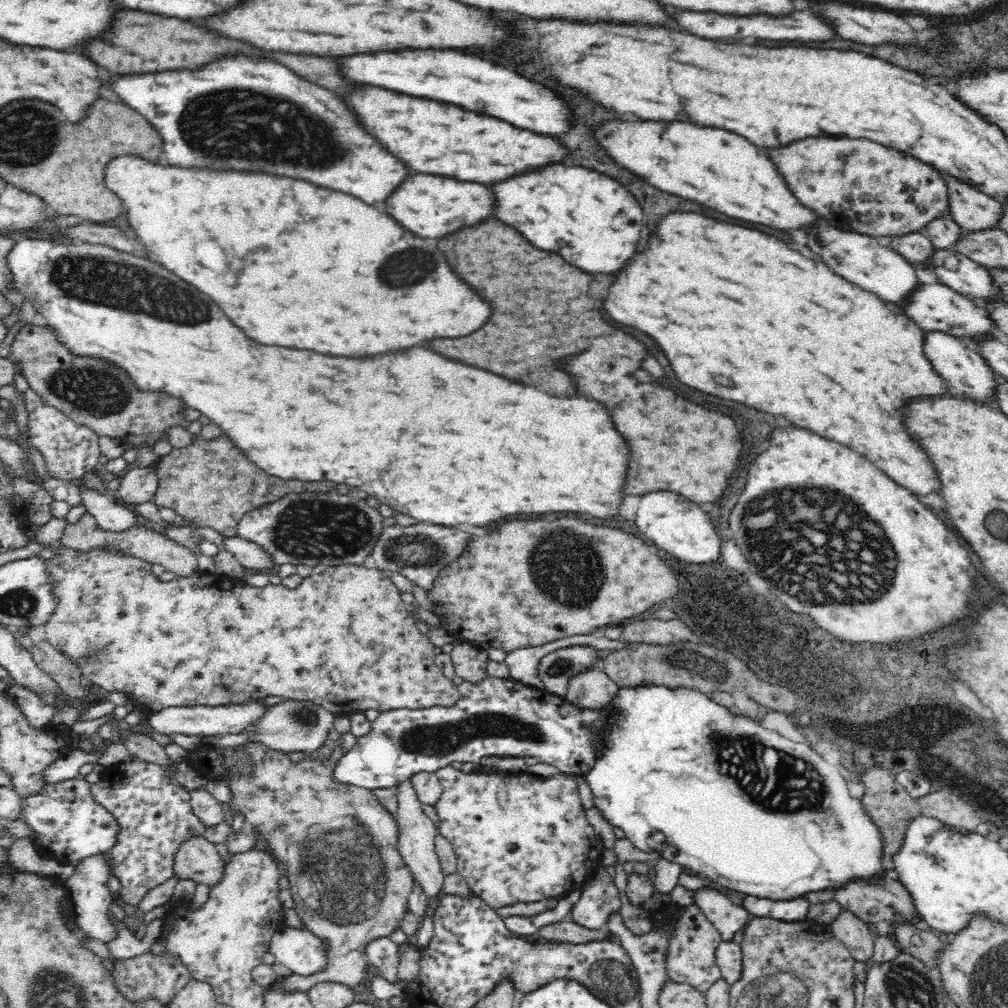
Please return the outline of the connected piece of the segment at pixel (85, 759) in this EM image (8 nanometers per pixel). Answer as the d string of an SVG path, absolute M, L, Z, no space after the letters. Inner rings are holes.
M101 747L97 752L82 751L78 749L70 751L64 758L58 758L48 770L44 770L44 778L46 778L46 784L54 784L56 780L62 780L62 778L72 778L72 776L78 776L80 766L84 764L90 764L90 762L97 763L99 758L107 751L107 747Z

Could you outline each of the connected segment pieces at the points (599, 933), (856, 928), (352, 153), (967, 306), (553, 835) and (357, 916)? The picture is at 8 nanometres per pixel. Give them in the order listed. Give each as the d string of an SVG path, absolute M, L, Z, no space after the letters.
M566 918L557 923L549 924L539 930L542 941L570 944L586 944L603 940L612 943L619 942L619 936L606 928L586 928L572 918Z
M841 909L838 916L827 925L831 933L846 945L855 960L865 962L871 958L874 936L860 917Z
M228 54L214 58L202 66L184 66L180 70L164 68L154 72L132 72L104 78L108 90L103 93L137 111L161 137L164 154L170 164L192 166L204 164L212 168L240 168L278 172L290 178L310 180L318 186L340 190L362 198L364 202L382 202L386 194L408 172L398 160L376 144L366 132L356 128L348 110L330 90L302 80L284 64L268 56Z
M917 281L914 288L908 290L908 294L904 294L904 298L892 304L892 308L908 317L923 331L941 330L965 341L968 341L970 336L991 330L990 319L986 317L986 311L982 307L978 307L969 297L942 283L926 284Z
M451 765L438 768L436 770L442 792L440 798L432 804L436 814L438 815L438 826L434 827L438 835L442 835L454 847L457 856L456 872L466 878L473 894L480 897L486 904L493 909L502 906L514 906L514 904L528 904L528 902L538 902L542 904L550 898L558 898L568 890L581 886L591 875L596 864L600 861L601 845L594 835L592 825L586 821L584 816L585 808L581 804L580 787L581 776L575 772L562 772L556 770L550 776L542 776L533 772L524 771L498 771L498 770L482 770L477 767L472 772L463 772L461 769L454 769Z
M336 715L336 731L340 738L326 759L309 753L304 760L296 762L285 752L268 750L252 741L236 744L218 753L218 758L222 761L219 765L219 770L222 771L220 776L228 782L232 794L229 805L226 805L227 810L242 814L247 830L256 833L257 838L266 842L266 846L272 850L270 856L279 867L279 873L284 875L284 880L288 880L288 888L292 894L292 911L298 915L301 926L318 937L320 942L328 944L324 947L324 968L306 976L292 973L280 978L277 985L270 988L278 993L304 993L304 990L324 981L347 984L352 988L358 986L366 978L366 970L370 964L368 945L396 932L407 912L406 902L414 884L400 855L396 850L378 854L378 848L372 842L366 826L360 824L355 817L362 816L364 808L376 808L381 804L370 788L342 782L335 777L339 760L346 753L340 745L341 737L350 733L351 728L350 716Z

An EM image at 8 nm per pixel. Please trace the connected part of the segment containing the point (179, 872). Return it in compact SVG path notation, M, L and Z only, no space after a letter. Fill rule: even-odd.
M194 834L194 836L180 840L180 844L176 845L172 871L172 877L178 881L194 880L196 883L210 885L220 878L220 873L223 872L223 861L216 851L215 843L202 834Z

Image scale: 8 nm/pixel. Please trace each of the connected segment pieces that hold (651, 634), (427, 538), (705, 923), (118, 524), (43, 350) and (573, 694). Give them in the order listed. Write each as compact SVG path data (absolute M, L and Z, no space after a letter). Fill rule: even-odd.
M638 620L638 622L622 622L621 638L627 642L678 642L684 638L692 638L692 632L678 620Z
M428 522L410 526L401 526L398 523L393 526L383 526L367 560L370 565L387 573L396 571L403 574L426 590L431 588L440 566L460 556L460 550L466 544L468 536L469 534L462 530Z
M693 904L678 909L677 933L671 940L667 956L667 974L676 982L688 983L701 993L706 992L720 977L720 971L714 963L714 950L722 941L720 931L710 922L704 913Z
M80 486L78 495L82 499L82 505L97 520L98 526L112 532L124 532L138 527L138 514L124 505L116 504L110 495L101 495L94 489L86 489Z
M40 323L22 326L17 331L9 346L8 358L18 366L30 391L37 394L46 404L61 410L66 416L93 430L100 437L112 436L129 440L131 435L138 431L136 418L144 414L138 408L144 408L144 404L150 404L150 408L160 408L162 402L165 402L166 425L188 425L188 422L180 419L178 412L184 408L178 399L164 396L162 393L136 391L132 382L124 376L124 372L104 361L68 353L60 343L56 343L56 337Z
M595 664L568 678L564 698L577 707L594 709L614 696L616 686L602 667Z

